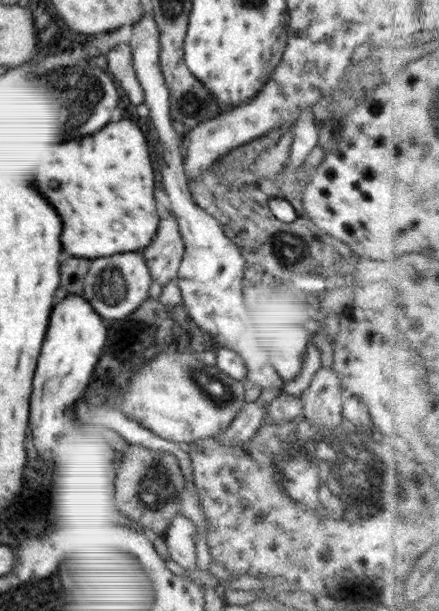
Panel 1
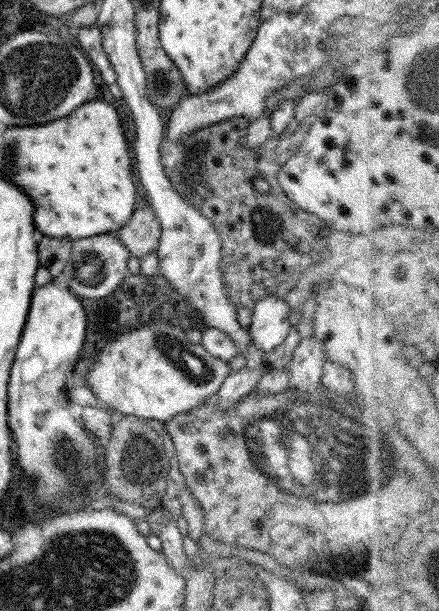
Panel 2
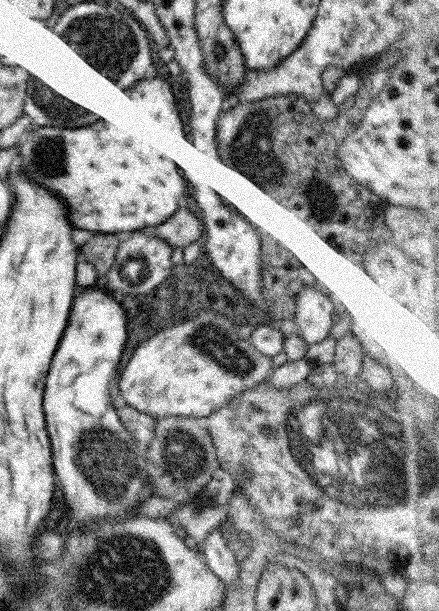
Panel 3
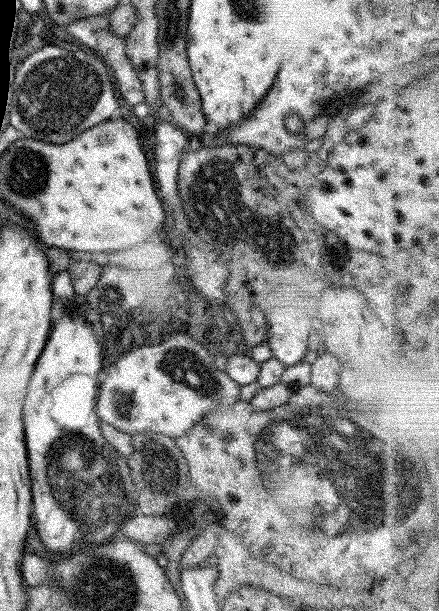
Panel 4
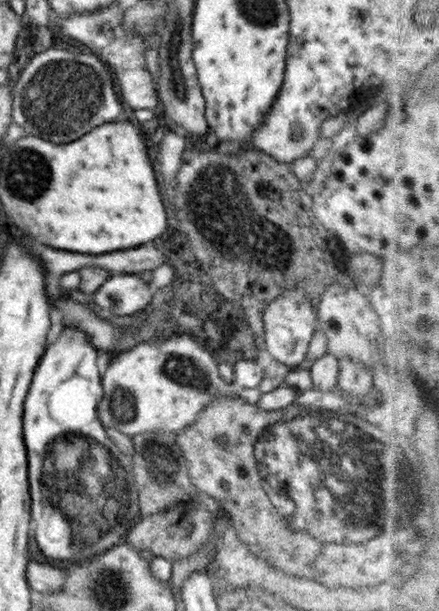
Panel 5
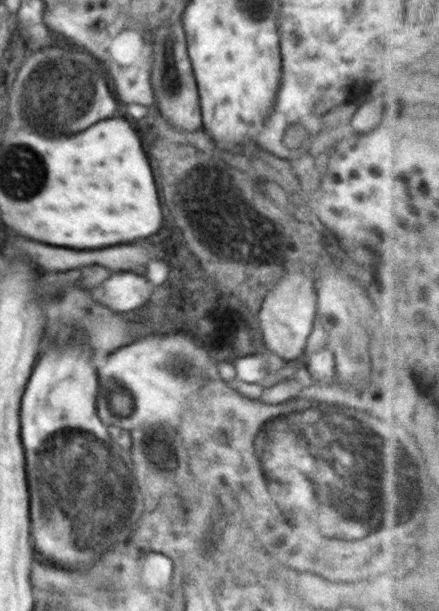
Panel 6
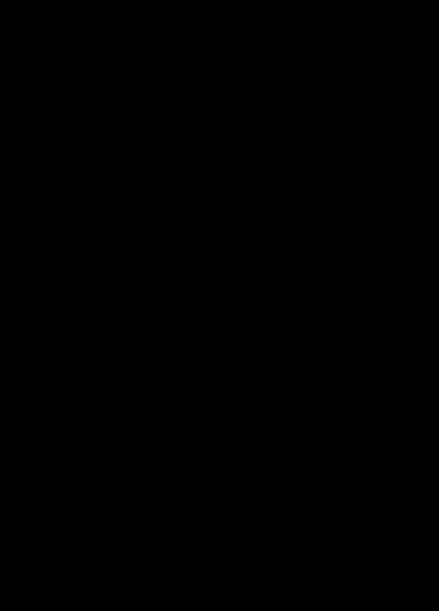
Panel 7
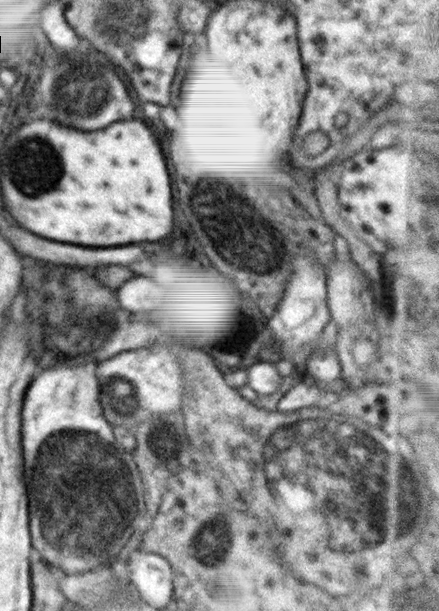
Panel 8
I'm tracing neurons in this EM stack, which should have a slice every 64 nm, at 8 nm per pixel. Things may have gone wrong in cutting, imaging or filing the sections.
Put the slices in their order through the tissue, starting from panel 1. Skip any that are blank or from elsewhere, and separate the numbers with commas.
1, 2, 3, 4, 5, 6, 8

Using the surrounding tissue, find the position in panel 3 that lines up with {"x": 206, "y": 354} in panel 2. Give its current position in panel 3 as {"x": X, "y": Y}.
{"x": 252, "y": 349}

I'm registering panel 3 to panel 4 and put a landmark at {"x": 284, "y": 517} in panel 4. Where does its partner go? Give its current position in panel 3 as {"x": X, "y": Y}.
{"x": 312, "y": 491}

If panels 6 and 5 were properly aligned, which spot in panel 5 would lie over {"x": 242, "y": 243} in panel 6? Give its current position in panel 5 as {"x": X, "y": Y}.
{"x": 245, "y": 247}

